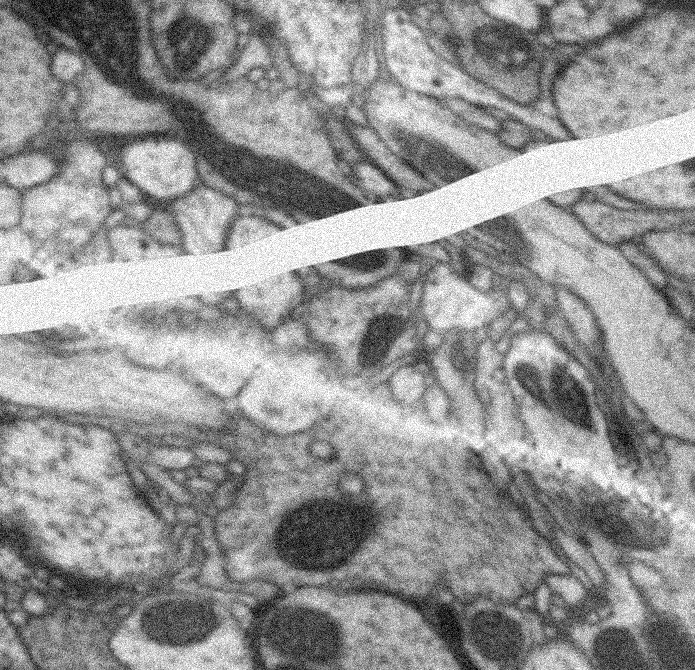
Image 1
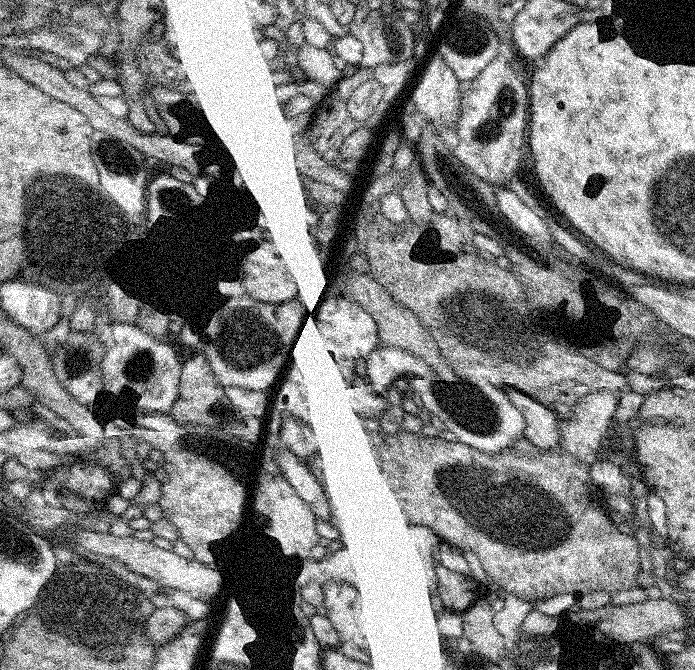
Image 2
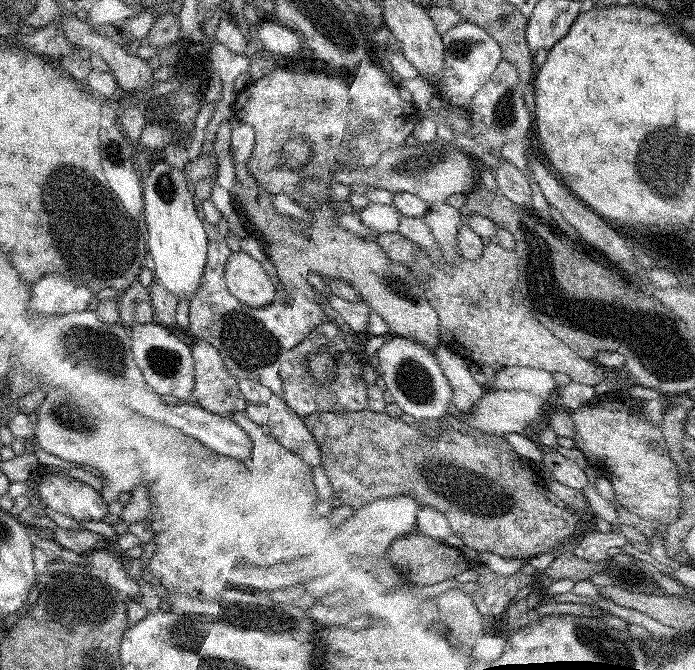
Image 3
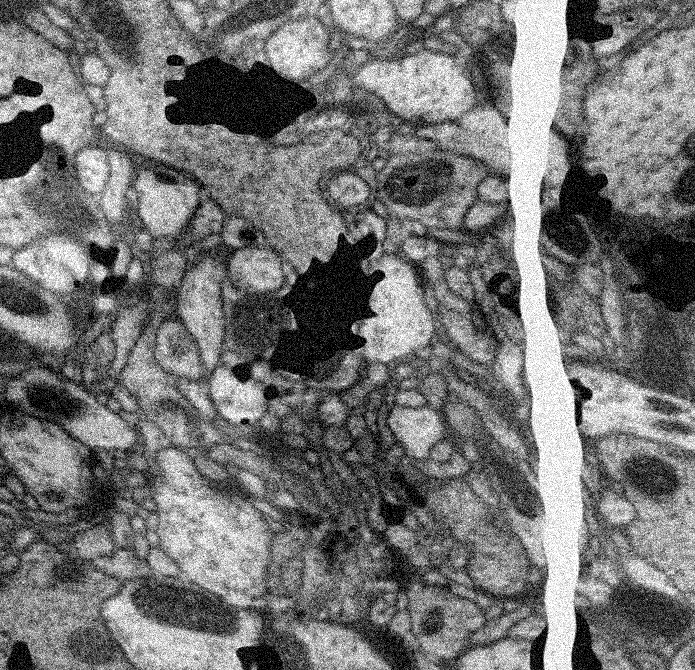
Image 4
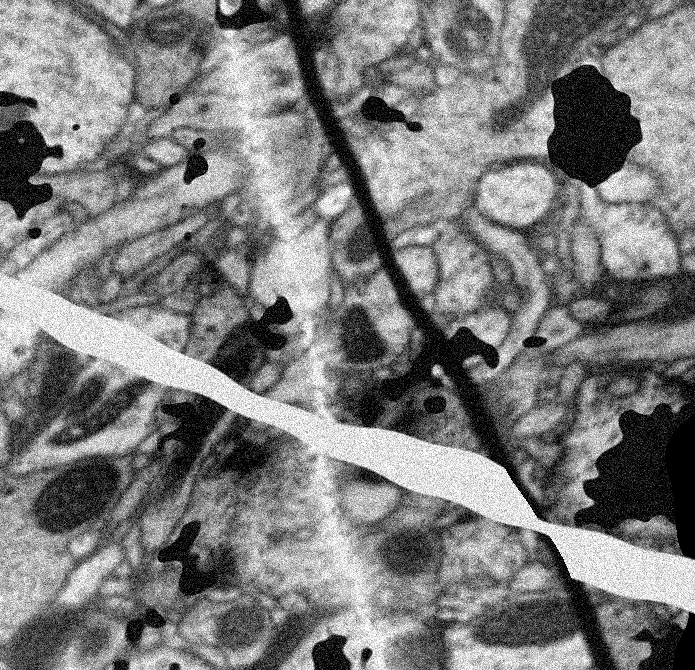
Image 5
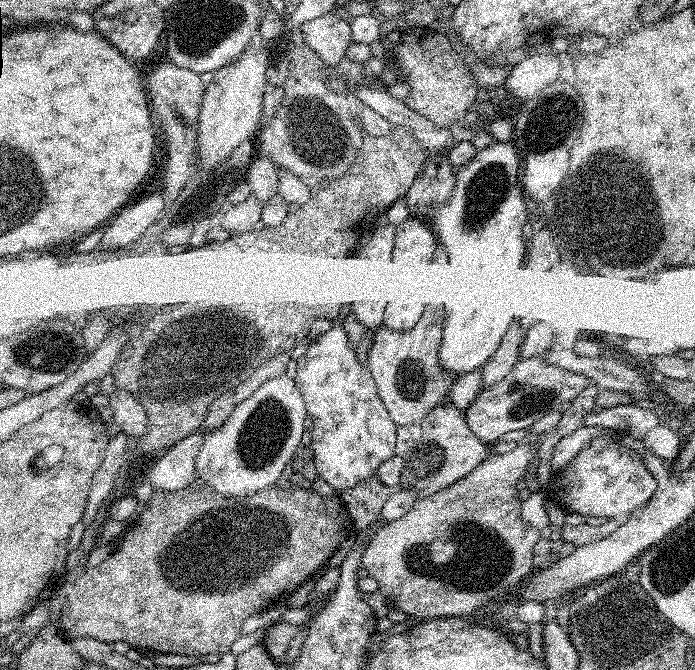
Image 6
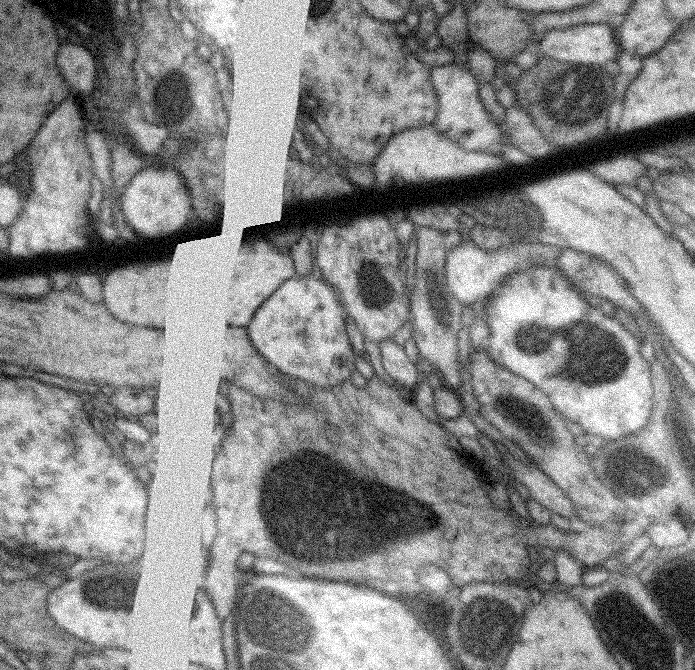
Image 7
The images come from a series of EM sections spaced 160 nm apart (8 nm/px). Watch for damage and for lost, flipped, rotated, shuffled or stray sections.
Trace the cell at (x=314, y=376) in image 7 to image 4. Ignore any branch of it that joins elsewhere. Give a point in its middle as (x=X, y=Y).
(x=238, y=399)

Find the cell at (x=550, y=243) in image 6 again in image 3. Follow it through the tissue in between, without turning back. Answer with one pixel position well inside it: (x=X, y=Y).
(x=135, y=306)

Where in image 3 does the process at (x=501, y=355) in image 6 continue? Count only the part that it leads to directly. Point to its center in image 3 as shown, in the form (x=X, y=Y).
(x=164, y=305)

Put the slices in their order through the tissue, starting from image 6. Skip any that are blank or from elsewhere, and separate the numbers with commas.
6, 2, 3, 4, 5, 1, 7

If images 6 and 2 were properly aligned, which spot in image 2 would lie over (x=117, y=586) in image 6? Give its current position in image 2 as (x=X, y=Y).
(x=606, y=546)

